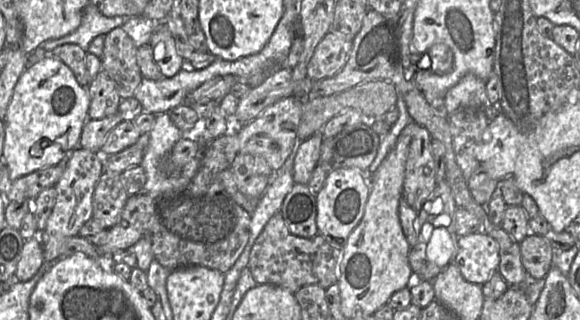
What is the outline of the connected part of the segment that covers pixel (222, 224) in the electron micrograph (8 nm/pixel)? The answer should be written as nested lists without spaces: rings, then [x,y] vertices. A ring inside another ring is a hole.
[[[236,135],[219,136],[201,149],[198,171],[181,193],[171,198],[152,198],[146,193],[129,196],[118,222],[108,229],[106,242],[95,246],[98,253],[111,256],[118,250],[128,249],[142,236],[150,235],[154,259],[171,271],[190,266],[205,266],[223,274],[228,272],[248,242],[251,219],[251,215],[232,199],[220,182],[220,172],[230,168],[238,150]]]

